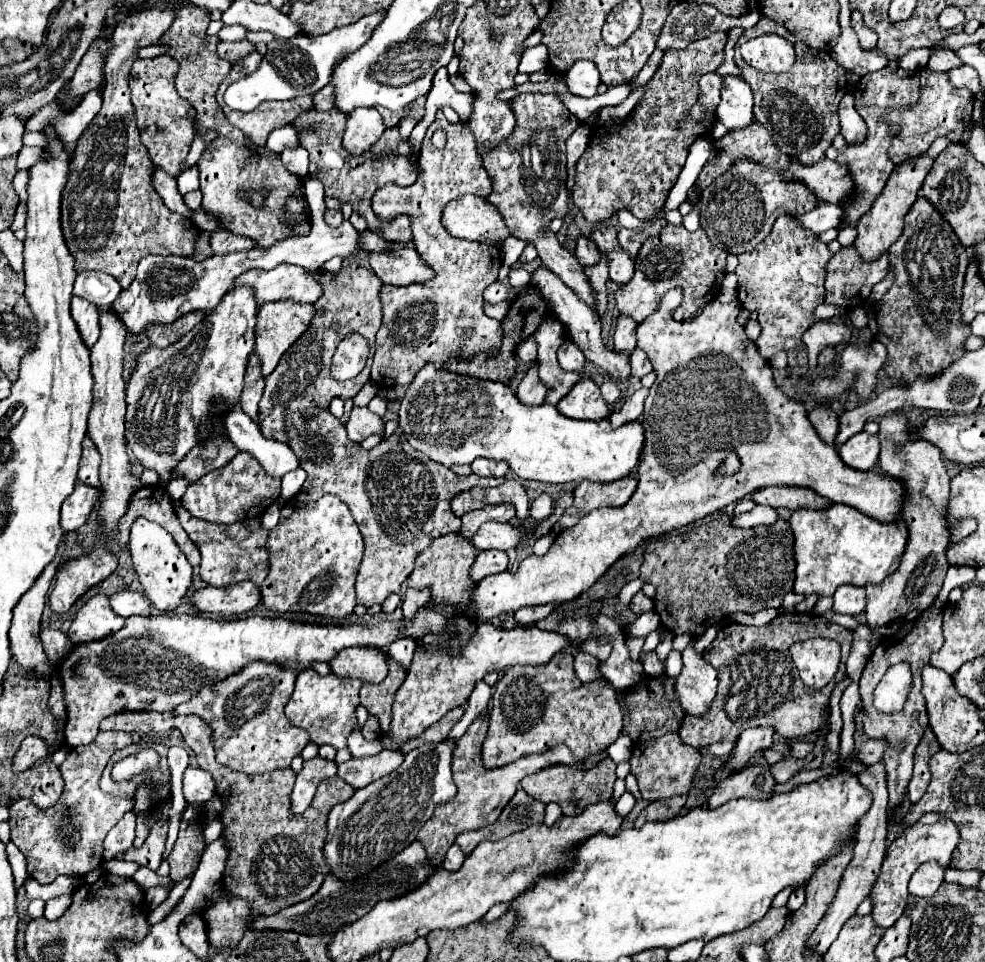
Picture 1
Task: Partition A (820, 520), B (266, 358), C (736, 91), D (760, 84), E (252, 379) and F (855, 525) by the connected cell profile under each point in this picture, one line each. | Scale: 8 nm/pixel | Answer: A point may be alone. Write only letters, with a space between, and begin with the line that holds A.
A F
B
C
D
E

